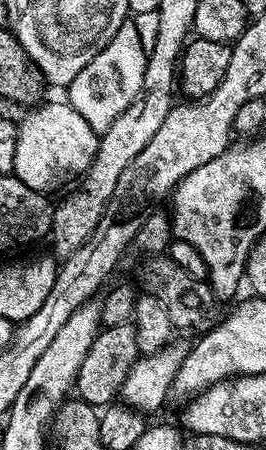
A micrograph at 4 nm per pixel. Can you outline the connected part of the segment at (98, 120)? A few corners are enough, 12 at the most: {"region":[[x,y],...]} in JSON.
{"region":[[125,20],[67,85],[103,134],[140,95],[148,50]]}

